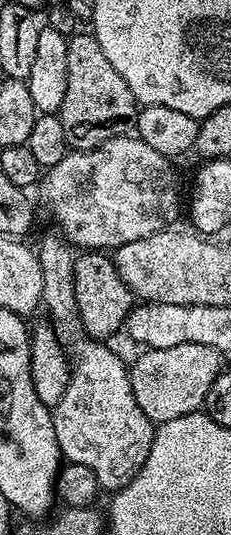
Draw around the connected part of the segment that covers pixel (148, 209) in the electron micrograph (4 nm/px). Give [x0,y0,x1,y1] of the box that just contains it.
[37,135,179,251]

